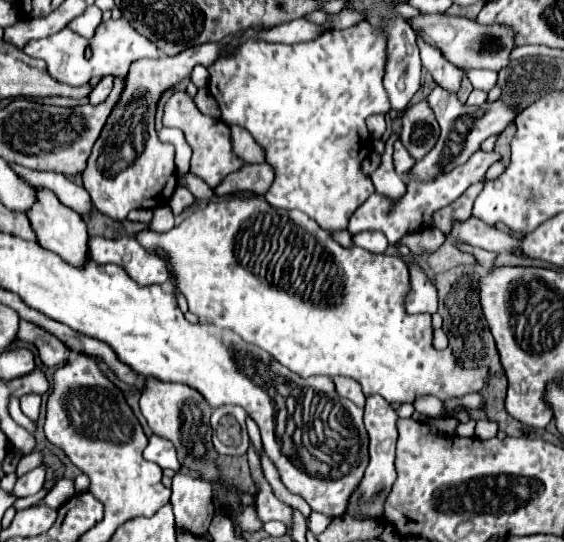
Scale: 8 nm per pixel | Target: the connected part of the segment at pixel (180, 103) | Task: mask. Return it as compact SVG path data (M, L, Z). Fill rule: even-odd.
M176 92L164 108L164 126L168 128L180 128L186 136L186 142L192 148L192 162L190 162L190 170L194 174L198 174L202 180L206 180L212 188L216 188L228 174L236 172L238 168L242 168L246 162L234 154L232 150L232 136L230 136L230 128L216 118L208 118L204 116L194 100L186 94L186 92Z

